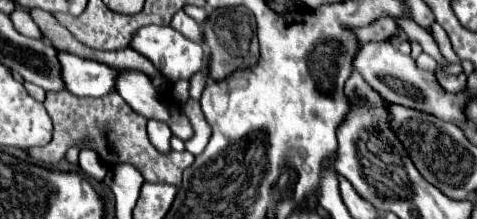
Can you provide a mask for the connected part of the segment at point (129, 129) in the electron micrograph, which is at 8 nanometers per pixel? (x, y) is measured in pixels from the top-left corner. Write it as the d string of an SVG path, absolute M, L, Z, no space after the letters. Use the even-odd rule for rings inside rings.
M67 91L47 93L45 109L47 109L49 117L53 119L55 131L53 131L53 139L49 141L49 145L25 149L25 153L35 163L45 163L47 167L53 167L61 159L65 159L65 155L71 147L77 145L79 149L97 151L97 155L101 157L101 161L107 167L129 163L135 169L139 169L143 179L149 183L167 183L167 185L179 187L183 171L195 159L189 151L181 151L181 153L157 151L147 135L147 119L143 115L135 113L117 91L111 91L109 95L105 95L101 99L91 99L91 97L81 99L81 97L67 95Z

